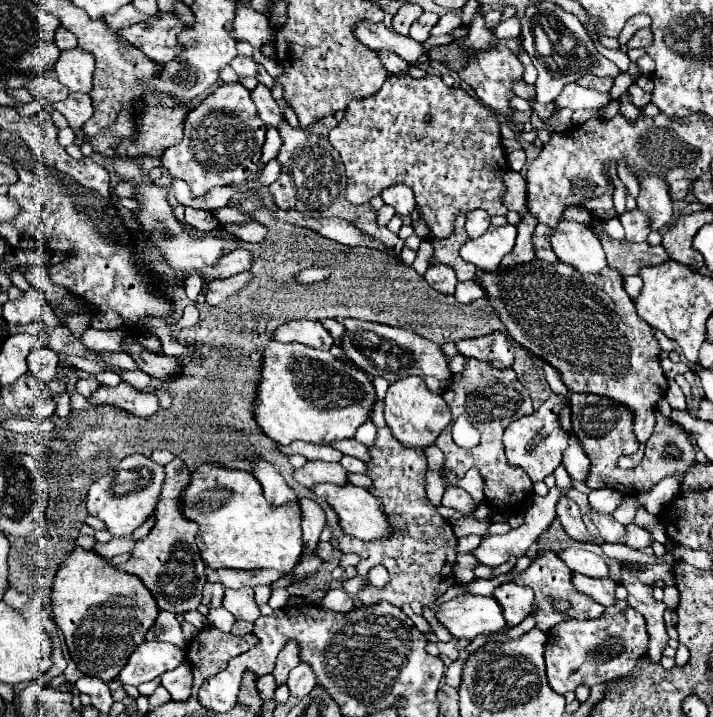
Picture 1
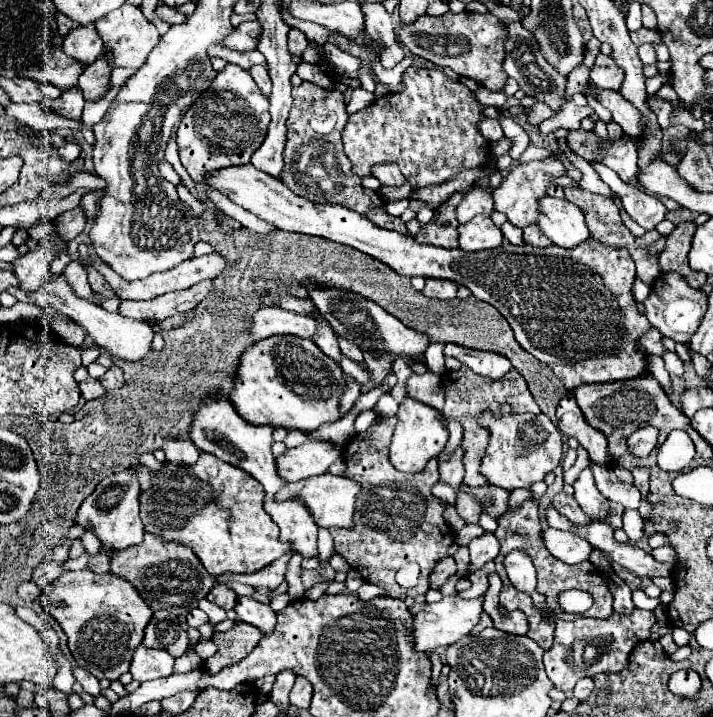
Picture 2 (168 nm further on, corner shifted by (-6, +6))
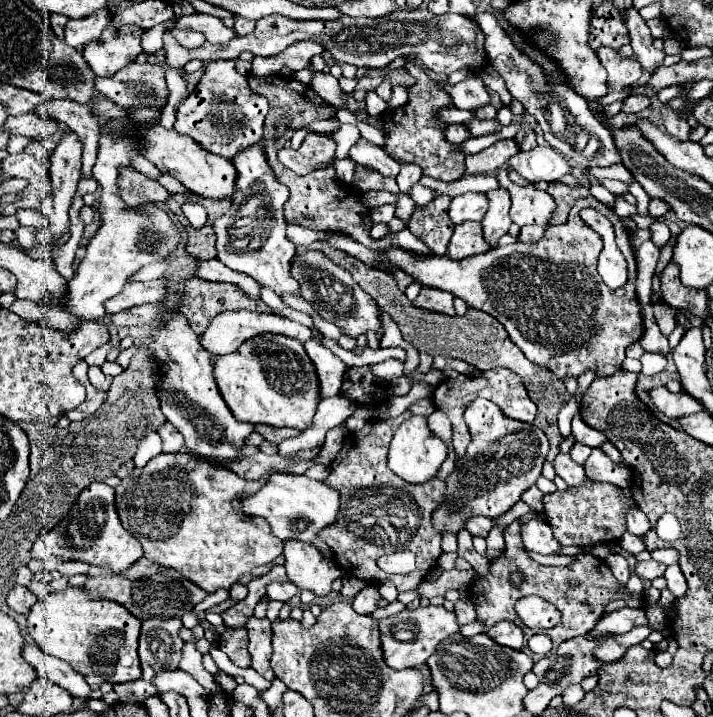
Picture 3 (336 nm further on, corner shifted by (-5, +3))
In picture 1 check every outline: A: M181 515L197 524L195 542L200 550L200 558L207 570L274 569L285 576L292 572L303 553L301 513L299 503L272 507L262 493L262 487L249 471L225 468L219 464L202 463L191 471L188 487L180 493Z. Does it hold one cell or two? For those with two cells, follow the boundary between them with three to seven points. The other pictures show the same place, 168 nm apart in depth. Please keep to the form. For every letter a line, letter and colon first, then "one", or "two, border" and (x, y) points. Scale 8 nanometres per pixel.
A: one

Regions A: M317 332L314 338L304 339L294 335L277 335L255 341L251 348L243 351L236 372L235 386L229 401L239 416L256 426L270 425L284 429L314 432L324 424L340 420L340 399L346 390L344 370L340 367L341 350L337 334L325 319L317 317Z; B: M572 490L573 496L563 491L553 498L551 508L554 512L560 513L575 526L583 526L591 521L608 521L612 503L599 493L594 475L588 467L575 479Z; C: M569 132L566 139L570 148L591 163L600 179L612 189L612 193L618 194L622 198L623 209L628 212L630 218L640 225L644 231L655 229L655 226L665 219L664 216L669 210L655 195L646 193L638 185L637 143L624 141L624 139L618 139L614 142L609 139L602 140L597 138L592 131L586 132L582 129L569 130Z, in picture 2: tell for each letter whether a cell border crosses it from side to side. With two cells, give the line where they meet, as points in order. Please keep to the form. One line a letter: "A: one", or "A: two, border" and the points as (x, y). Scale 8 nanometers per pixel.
A: two, border (312, 339), (323, 353), (339, 363)
B: two, border (572, 497), (580, 508), (591, 520)
C: two, border (590, 162), (592, 160), (600, 161), (607, 165), (625, 183), (638, 187)

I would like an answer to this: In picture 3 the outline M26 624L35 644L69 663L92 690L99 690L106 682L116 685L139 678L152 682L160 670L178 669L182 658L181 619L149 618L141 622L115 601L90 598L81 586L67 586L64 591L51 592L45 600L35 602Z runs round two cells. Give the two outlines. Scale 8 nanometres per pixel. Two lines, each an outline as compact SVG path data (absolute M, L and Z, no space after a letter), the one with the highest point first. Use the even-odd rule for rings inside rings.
M67 586L64 591L51 592L45 600L35 602L26 624L35 644L69 663L92 690L99 690L106 682L116 685L142 678L138 654L142 622L115 601L92 599L81 586Z
M149 618L142 621L138 654L145 681L152 682L160 670L178 669L184 645L180 637L181 626L179 618Z

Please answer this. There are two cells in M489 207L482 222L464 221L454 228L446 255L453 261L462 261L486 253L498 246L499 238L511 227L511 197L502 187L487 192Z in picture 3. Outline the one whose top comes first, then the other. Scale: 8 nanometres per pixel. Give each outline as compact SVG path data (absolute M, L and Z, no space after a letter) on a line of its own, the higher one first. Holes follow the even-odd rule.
M502 187L487 192L489 207L482 220L483 238L489 246L495 248L498 246L499 238L509 232L511 227L510 208L511 197L509 192Z
M464 221L455 226L446 255L453 261L462 261L466 257L486 253L491 249L483 238L482 222Z

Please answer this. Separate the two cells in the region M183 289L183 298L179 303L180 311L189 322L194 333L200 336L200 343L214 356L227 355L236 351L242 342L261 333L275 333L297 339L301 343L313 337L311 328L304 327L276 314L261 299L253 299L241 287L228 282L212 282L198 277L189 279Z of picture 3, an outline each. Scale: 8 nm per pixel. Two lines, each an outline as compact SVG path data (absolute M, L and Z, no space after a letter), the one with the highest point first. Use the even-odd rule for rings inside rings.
M198 277L189 279L183 289L183 298L179 303L180 311L189 322L189 326L198 336L204 333L205 328L209 325L209 321L213 320L218 313L222 311L243 309L251 310L259 313L276 314L275 310L267 306L261 299L253 299L252 296L245 293L241 287L228 282L212 282Z
M234 309L222 311L222 313L218 313L213 317L213 320L209 321L209 325L205 328L204 333L200 335L200 343L203 349L206 349L206 351L214 356L227 355L235 352L242 345L242 342L248 341L250 337L261 335L261 333L286 335L286 337L297 339L297 341L304 344L313 337L311 328L304 327L304 325L278 314Z

